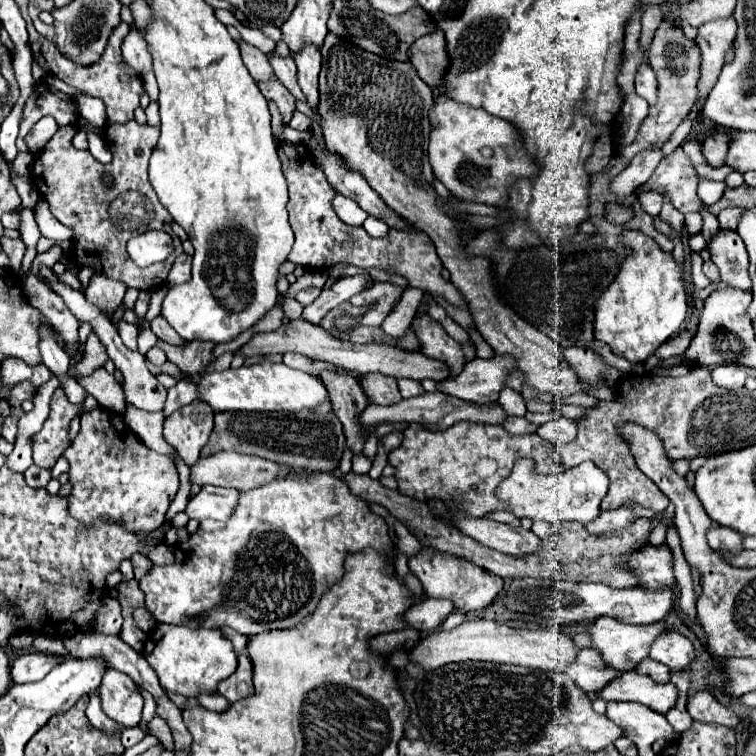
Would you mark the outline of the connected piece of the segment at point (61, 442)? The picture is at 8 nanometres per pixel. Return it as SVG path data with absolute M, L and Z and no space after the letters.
M55 389L51 397L49 419L43 423L41 431L33 437L33 463L51 469L55 461L63 455L69 445L67 431L71 419L81 411L81 405L71 405L63 389Z

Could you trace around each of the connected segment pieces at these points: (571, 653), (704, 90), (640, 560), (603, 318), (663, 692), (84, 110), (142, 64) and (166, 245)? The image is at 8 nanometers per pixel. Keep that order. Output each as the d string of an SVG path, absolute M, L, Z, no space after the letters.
M477 619L461 623L451 631L433 633L411 651L411 661L423 665L425 669L435 669L447 663L461 663L461 661L493 661L493 663L509 663L509 665L523 665L531 669L549 669L549 671L563 671L567 665L575 661L579 655L579 647L573 643L571 637L545 631L545 629L511 629L507 625Z
M719 19L709 21L707 25L699 27L697 33L697 45L701 47L701 77L699 77L699 93L697 99L707 99L709 91L713 89L721 67L725 63L725 53L731 49L731 43L735 39L737 25L735 19Z
M647 545L629 559L629 567L635 577L643 581L649 589L677 589L677 579L673 573L673 553L667 545Z
M625 231L623 243L631 245L633 255L625 259L615 283L597 299L595 339L605 341L617 357L637 365L645 363L659 345L679 333L687 317L687 293L673 255L663 253L651 237Z
M627 671L623 673L623 677L607 685L607 689L599 691L597 697L605 701L637 701L665 715L669 709L675 707L679 691L673 683L655 683L647 675Z
M74 94L71 99L76 103L77 113L80 117L94 125L106 124L105 105L101 99L81 94Z
M131 29L123 41L123 59L131 65L139 75L151 71L151 55L147 53L147 45L143 41L143 31Z
M145 231L127 243L129 257L135 265L147 267L165 261L173 251L173 239L165 231Z

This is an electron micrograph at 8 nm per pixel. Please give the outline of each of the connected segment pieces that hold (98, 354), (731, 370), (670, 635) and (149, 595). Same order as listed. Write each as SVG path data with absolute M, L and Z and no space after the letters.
M89 333L87 337L87 343L85 343L85 355L83 359L75 365L75 367L69 367L69 375L75 377L75 375L89 375L91 371L95 371L97 367L103 367L103 363L107 361L107 353L101 345L99 339L95 339L93 333Z
M719 365L711 371L711 375L713 381L725 389L741 389L747 379L747 371L743 365Z
M667 631L655 641L649 657L667 665L669 669L687 669L695 661L695 649L685 635L677 631Z
M301 473L299 477L275 477L271 483L249 489L249 491L239 491L239 501L229 517L229 521L219 523L219 521L211 521L211 519L203 519L199 523L199 529L195 533L189 533L189 539L183 543L177 543L173 547L173 555L175 561L171 565L153 565L141 579L139 579L139 589L145 595L145 607L151 611L151 615L159 621L159 623L167 623L167 625L187 625L191 629L199 629L201 625L205 629L219 629L223 625L235 629L241 635L255 635L255 633L265 633L267 629L287 629L291 625L295 625L297 621L301 621L303 617L307 617L309 613L313 613L315 605L319 603L319 597L335 583L339 581L339 577L343 575L343 561L347 557L349 551L359 551L363 547L373 547L373 549L383 549L383 551L393 551L393 543L389 539L387 533L387 523L371 513L369 505L351 495L347 483L333 475L333 473Z

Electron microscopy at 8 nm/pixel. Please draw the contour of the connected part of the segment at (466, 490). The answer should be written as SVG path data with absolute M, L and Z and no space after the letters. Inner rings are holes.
M411 423L403 433L401 445L389 453L389 465L395 467L399 493L423 501L441 499L453 511L465 509L465 513L471 517L483 517L501 507L495 497L495 487L499 481L503 481L503 477L507 477L507 473L511 473L513 463L527 455L537 459L537 471L543 475L555 475L563 471L563 463L555 445L539 439L537 433L513 437L501 425L475 423L455 423L445 431L429 431L419 423ZM481 457L499 461L497 473L489 479L479 479L475 475L475 461Z

